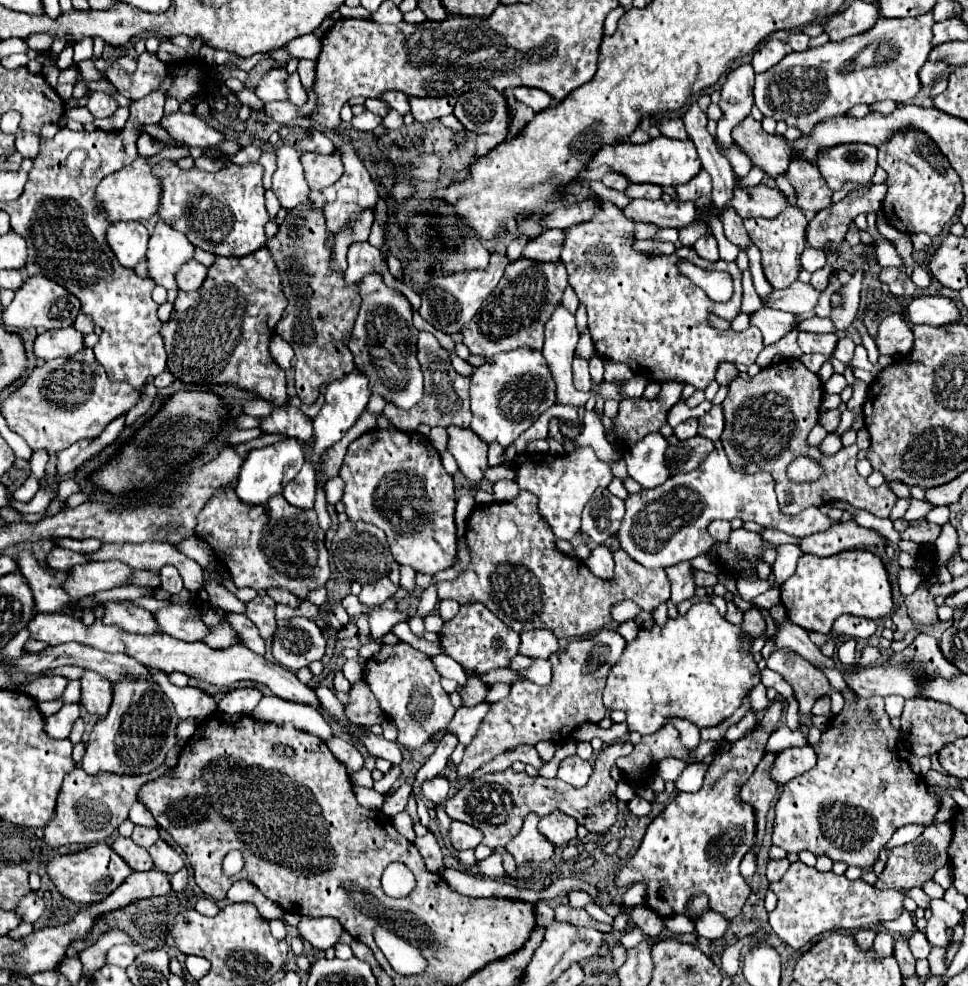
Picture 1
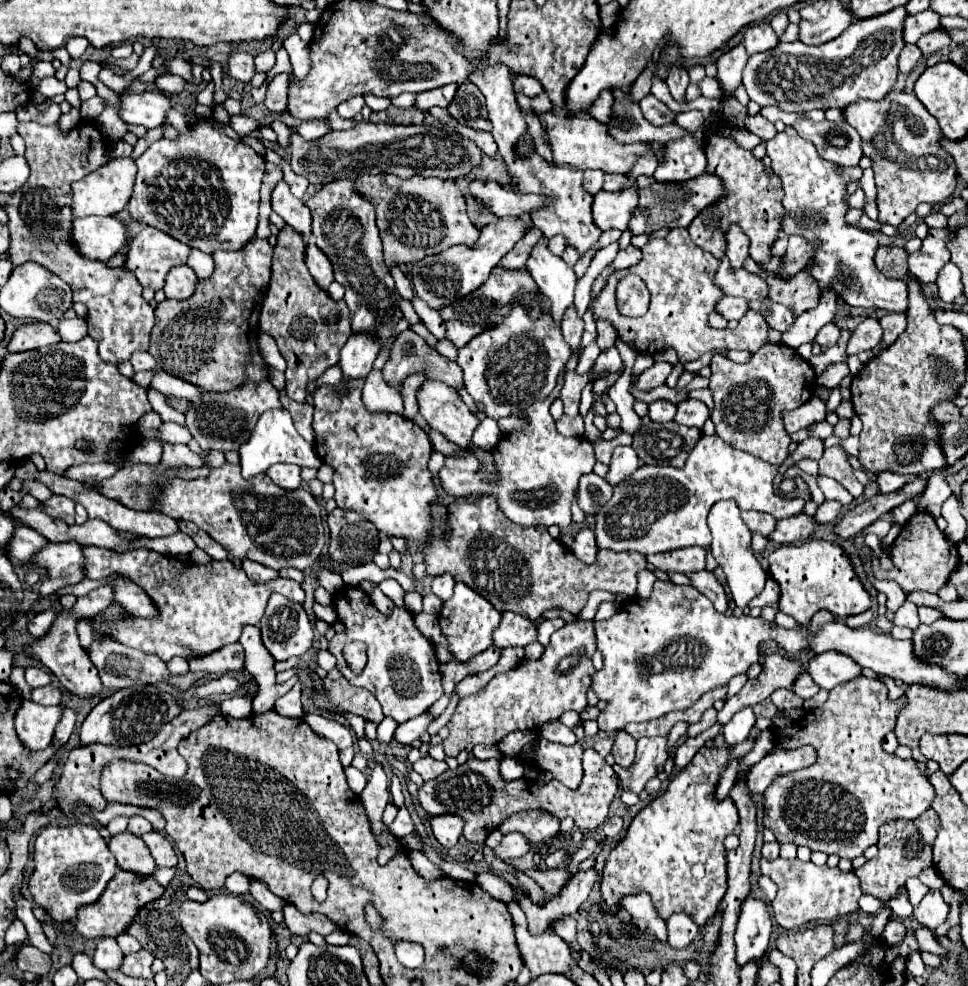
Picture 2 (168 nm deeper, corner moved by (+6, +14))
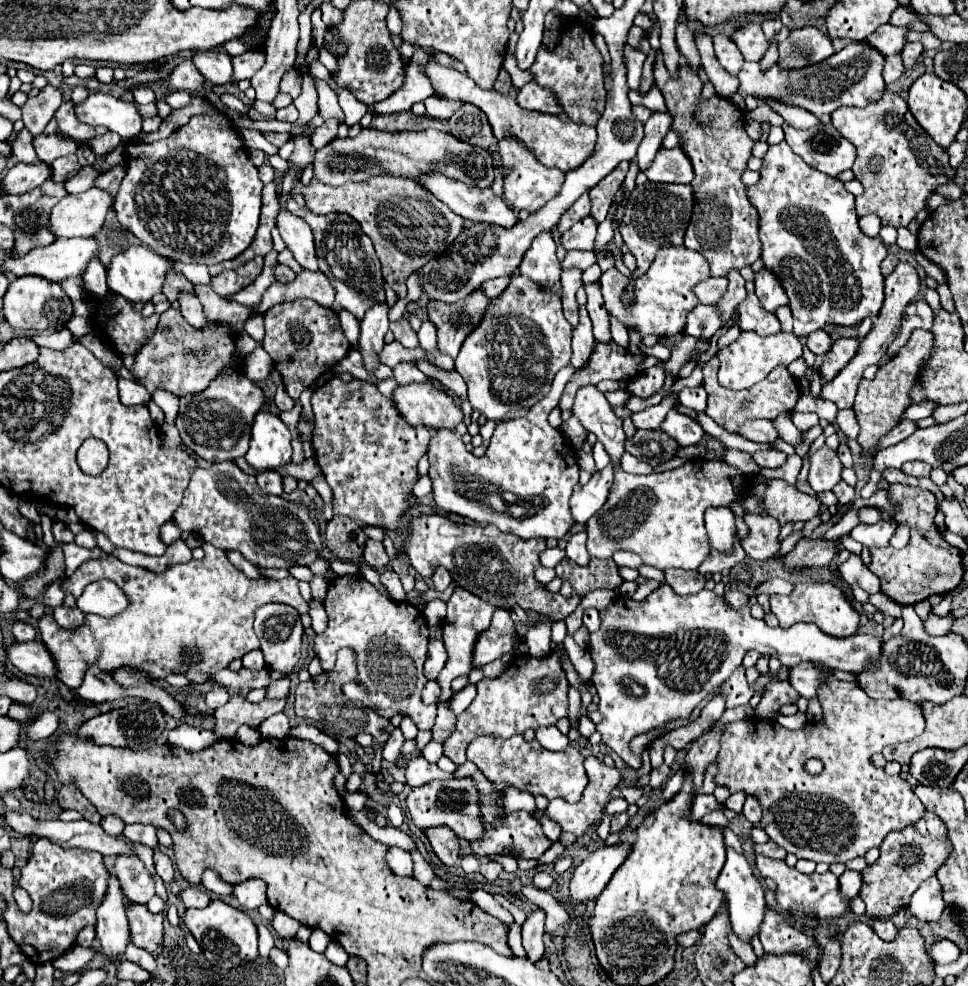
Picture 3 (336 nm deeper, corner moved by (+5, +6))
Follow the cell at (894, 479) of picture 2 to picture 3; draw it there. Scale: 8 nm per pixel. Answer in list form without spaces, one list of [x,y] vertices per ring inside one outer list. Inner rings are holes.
[[[859,508],[857,514],[859,514],[859,524],[873,524],[873,522],[881,520],[877,508]]]

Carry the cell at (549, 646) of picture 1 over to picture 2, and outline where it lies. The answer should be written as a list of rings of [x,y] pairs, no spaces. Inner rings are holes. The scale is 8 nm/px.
[[[514,612],[502,614],[502,624],[494,630],[494,644],[500,648],[508,646],[526,646],[534,642],[538,636],[538,628],[532,620],[518,616]]]

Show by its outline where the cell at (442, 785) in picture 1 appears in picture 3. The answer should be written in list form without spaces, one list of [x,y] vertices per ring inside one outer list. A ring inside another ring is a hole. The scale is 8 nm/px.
[[[413,754],[409,758],[409,764],[405,768],[407,786],[417,788],[417,786],[423,786],[431,780],[443,780],[443,778],[451,778],[451,774],[439,770],[437,764],[429,764],[421,754]]]

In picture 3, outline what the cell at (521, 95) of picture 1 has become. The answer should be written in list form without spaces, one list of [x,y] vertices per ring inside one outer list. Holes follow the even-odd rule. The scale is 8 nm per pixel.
[[[529,82],[519,90],[517,104],[525,110],[537,110],[537,112],[555,114],[555,116],[563,114],[563,106],[555,98],[555,94],[549,88],[539,86],[537,82]]]

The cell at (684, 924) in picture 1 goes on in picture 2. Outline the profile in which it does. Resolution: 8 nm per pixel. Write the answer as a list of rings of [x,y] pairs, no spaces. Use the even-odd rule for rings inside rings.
[[[672,914],[668,918],[668,944],[676,950],[684,950],[698,934],[698,926],[686,914]]]

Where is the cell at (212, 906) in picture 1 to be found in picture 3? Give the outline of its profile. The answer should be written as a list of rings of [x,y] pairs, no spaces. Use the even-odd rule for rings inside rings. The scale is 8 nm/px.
[[[189,886],[181,892],[185,908],[205,908],[211,902],[211,894],[203,886]]]

